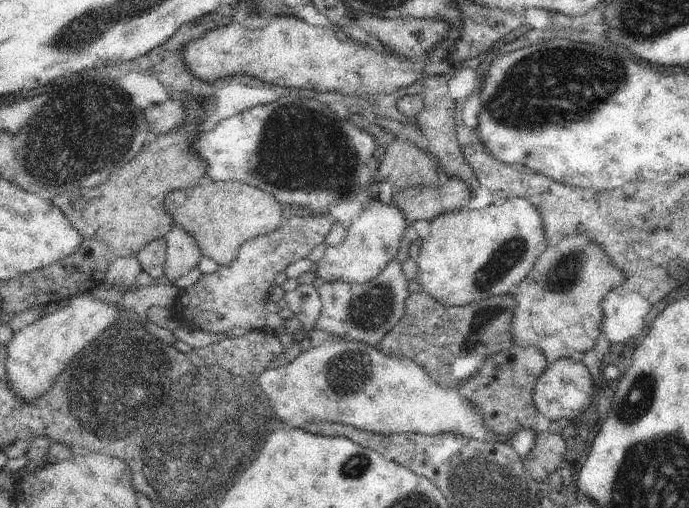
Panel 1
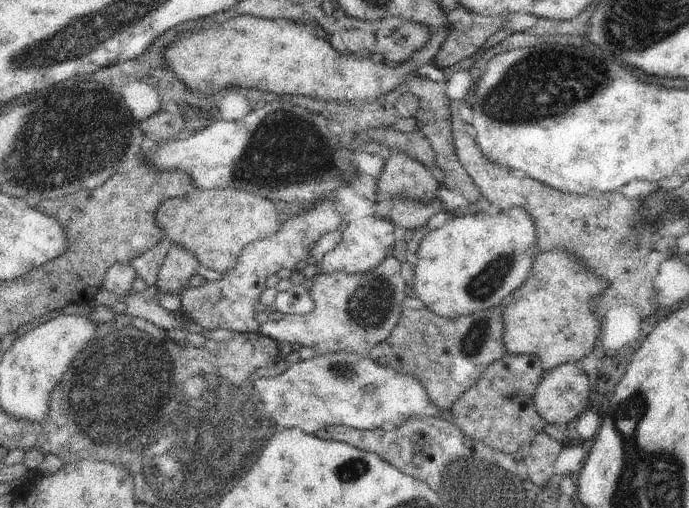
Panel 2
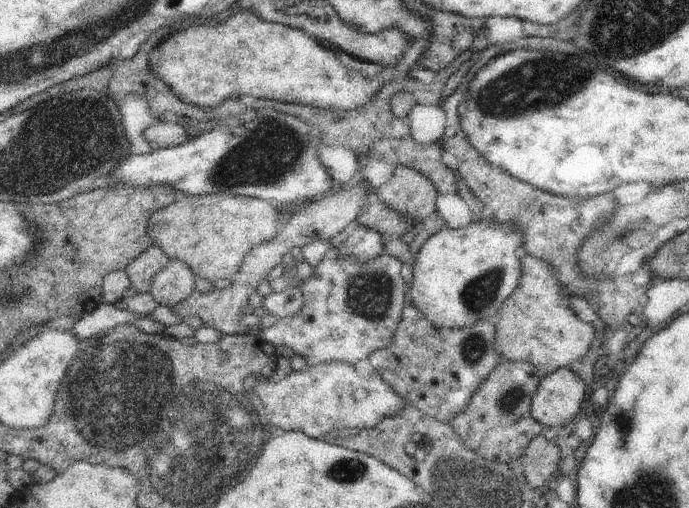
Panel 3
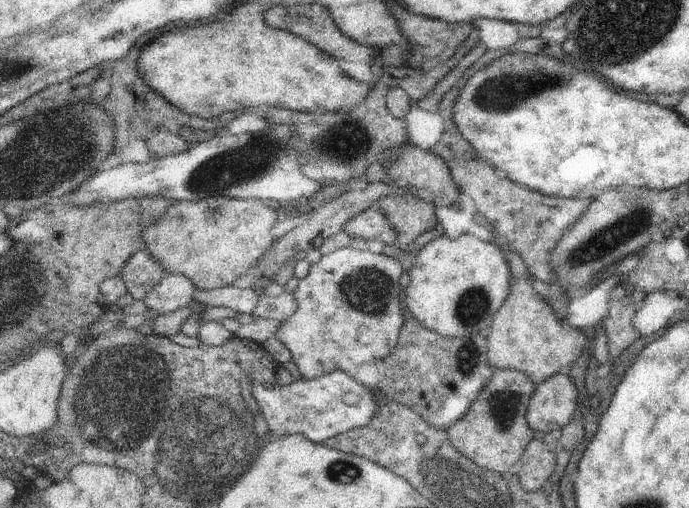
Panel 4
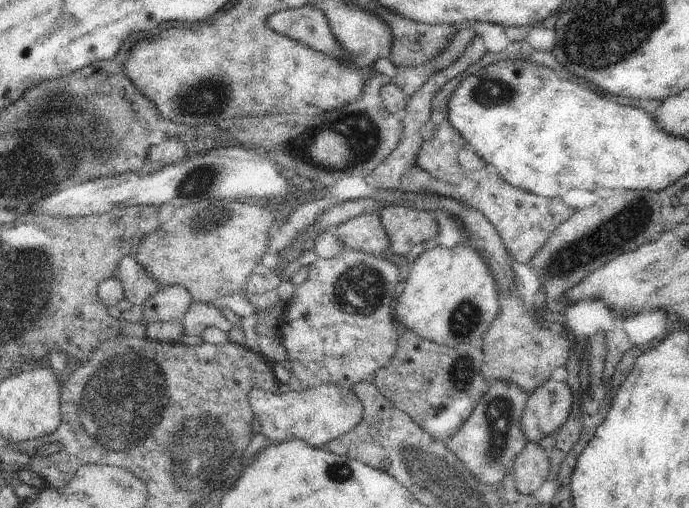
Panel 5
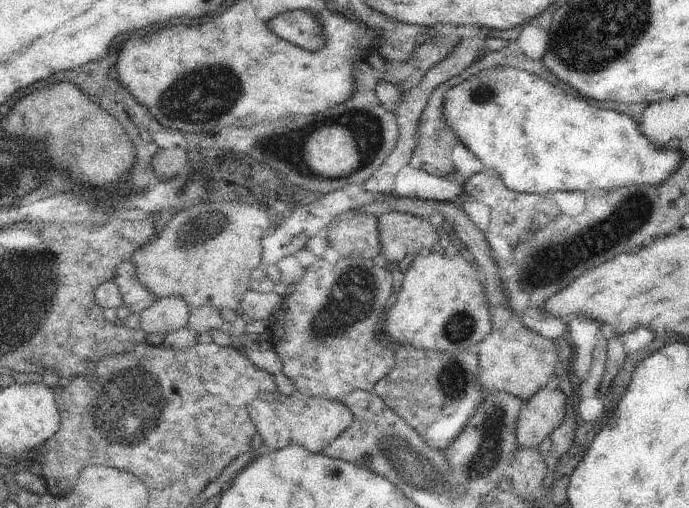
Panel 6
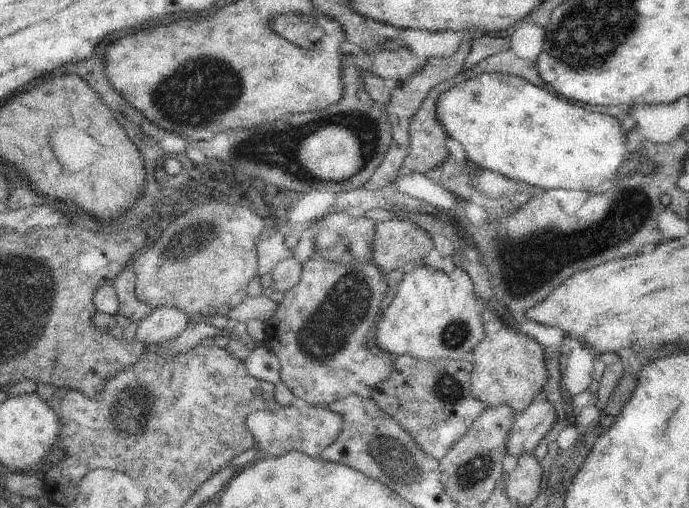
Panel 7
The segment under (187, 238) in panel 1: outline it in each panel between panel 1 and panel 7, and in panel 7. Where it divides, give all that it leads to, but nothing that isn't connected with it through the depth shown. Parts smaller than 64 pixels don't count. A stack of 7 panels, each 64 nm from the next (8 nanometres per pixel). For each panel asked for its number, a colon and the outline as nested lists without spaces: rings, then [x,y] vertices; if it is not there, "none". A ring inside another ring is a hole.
2: [[[169,242],[169,252],[163,260],[163,266],[157,272],[157,282],[153,288],[163,292],[177,292],[183,294],[185,282],[195,274],[195,268],[201,266],[197,256],[189,252],[183,244]]]
3: [[[169,258],[167,266],[153,278],[153,286],[149,288],[149,292],[159,306],[173,308],[195,290],[195,278],[197,276],[187,262]]]
4: [[[163,274],[159,282],[149,290],[145,296],[147,310],[157,312],[159,316],[165,316],[169,312],[181,310],[187,306],[193,298],[193,280],[187,278],[185,274]]]
5: [[[167,284],[165,288],[157,290],[151,298],[147,298],[147,302],[141,306],[143,310],[143,326],[149,324],[165,324],[165,322],[173,322],[173,320],[181,320],[185,316],[185,312],[189,310],[193,302],[193,296],[187,288],[179,286],[179,284]]]
6: [[[183,296],[155,298],[149,308],[141,312],[141,330],[151,336],[167,336],[173,330],[185,328],[189,320],[189,304]]]
7: [[[161,306],[151,310],[139,320],[135,338],[147,346],[147,350],[161,350],[157,344],[171,340],[189,324],[189,316],[179,306]]]

